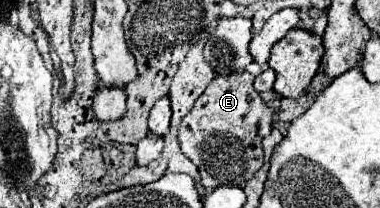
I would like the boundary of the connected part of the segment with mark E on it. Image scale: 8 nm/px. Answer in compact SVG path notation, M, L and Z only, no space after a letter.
M247 71L215 77L179 125L177 139L181 153L199 167L201 185L205 189L219 185L243 187L263 165L261 141L273 129L275 111L253 89L253 79L255 77Z

